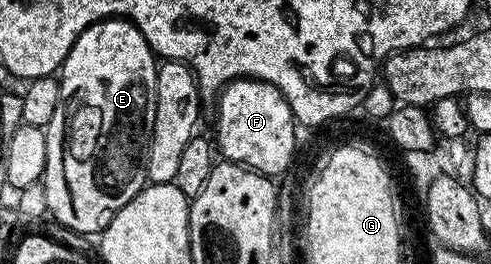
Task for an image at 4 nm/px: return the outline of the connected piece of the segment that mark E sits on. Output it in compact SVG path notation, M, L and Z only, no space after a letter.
M111 17L108 21L96 21L94 25L89 25L81 32L79 39L71 47L67 59L62 63L59 70L59 80L61 90L59 91L59 107L55 107L55 115L51 115L51 123L44 128L45 138L50 143L47 151L47 163L45 164L45 175L43 186L46 193L46 203L49 209L48 214L55 217L56 221L63 226L83 235L94 235L104 232L110 225L111 219L135 195L140 193L147 184L149 172L147 171L147 159L149 158L149 144L153 138L153 128L155 127L155 79L157 78L157 67L159 61L153 49L147 43L147 39L128 19Z

